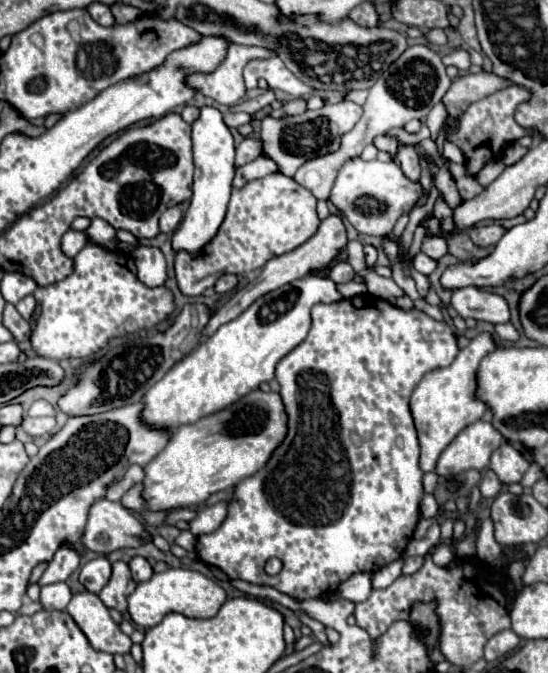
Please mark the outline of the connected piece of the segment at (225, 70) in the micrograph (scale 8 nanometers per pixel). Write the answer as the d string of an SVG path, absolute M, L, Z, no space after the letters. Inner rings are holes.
M227 45L227 57L219 63L219 67L211 73L189 73L187 87L203 93L223 105L235 105L243 99L246 87L243 80L243 67L251 59L267 59L273 51L265 51L263 47L245 47L245 45Z

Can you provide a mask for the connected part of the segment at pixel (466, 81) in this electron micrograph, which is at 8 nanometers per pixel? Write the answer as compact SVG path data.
M481 71L475 75L467 73L463 77L457 77L443 97L443 103L451 117L451 125L455 125L455 121L459 119L461 111L465 111L465 107L509 85L511 85L509 79L499 77L493 71Z

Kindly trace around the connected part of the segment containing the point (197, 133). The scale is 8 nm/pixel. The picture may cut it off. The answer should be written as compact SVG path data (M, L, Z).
M201 107L199 117L191 125L191 141L193 141L193 159L195 159L195 177L193 177L193 197L191 205L173 235L175 251L199 251L213 235L217 235L217 227L221 219L225 219L231 181L235 175L235 145L229 127L223 121L223 115L215 107Z

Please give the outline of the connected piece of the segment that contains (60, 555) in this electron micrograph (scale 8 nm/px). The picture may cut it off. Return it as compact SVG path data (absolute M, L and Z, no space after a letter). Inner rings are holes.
M63 543L59 545L59 549L55 551L53 559L49 561L43 577L39 579L39 585L49 585L49 583L57 583L57 581L65 581L81 563L81 555L69 545Z

